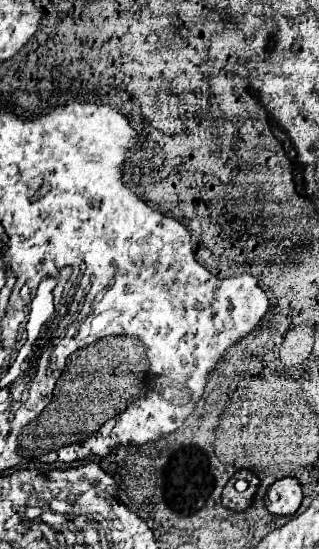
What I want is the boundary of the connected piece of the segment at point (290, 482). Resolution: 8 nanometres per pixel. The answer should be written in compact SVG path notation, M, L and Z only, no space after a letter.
M282 478L268 488L266 508L270 514L292 516L302 504L302 486L294 478Z

